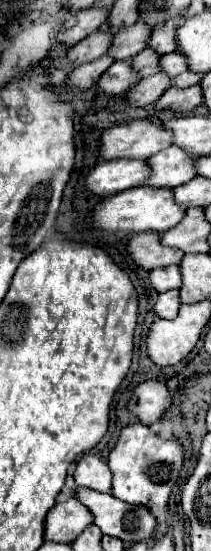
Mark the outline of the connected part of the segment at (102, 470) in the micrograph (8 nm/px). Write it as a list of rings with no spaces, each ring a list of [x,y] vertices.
[[[84,454],[76,468],[74,468],[74,480],[78,486],[92,488],[98,492],[110,492],[112,486],[112,472],[110,468],[94,454]]]

